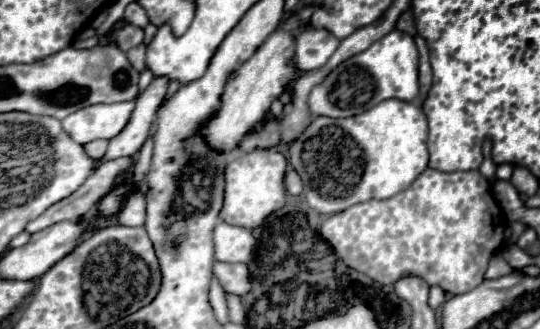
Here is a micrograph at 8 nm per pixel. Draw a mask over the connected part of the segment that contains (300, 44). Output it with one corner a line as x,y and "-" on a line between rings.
305,28
295,34
295,56
293,66
299,72
311,72
321,68
331,54
337,50
339,38
335,38
329,30

